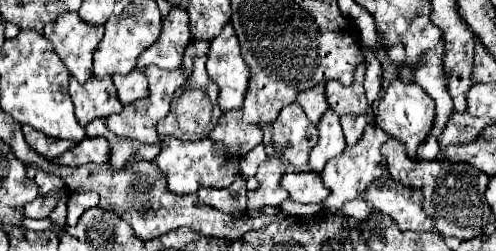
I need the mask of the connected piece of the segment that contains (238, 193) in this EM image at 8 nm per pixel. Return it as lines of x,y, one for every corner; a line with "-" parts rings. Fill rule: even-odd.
239,177
237,181
233,181
233,185
225,189
199,189
197,195
203,203
225,213
247,211
247,187
243,177

